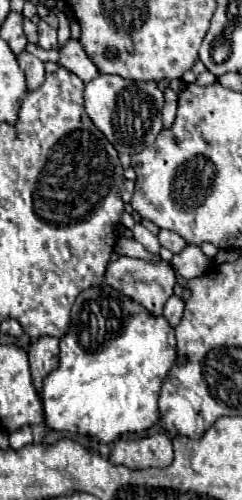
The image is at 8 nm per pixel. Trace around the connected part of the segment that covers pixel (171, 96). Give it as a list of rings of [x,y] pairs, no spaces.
[[[165,88],[165,106],[163,106],[163,130],[169,130],[169,126],[175,122],[177,112],[177,92],[171,88]]]

